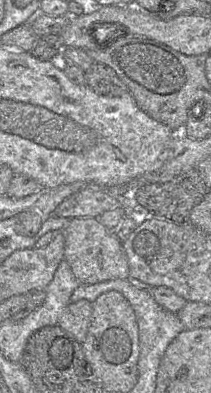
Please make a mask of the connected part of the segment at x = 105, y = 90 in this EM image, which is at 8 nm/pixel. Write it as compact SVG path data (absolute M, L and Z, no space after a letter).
M93 63L84 71L85 85L95 93L107 97L116 97L129 92L115 71L107 65Z

